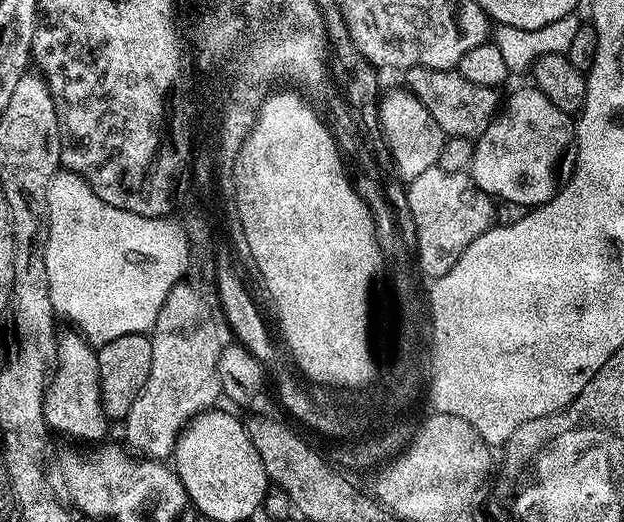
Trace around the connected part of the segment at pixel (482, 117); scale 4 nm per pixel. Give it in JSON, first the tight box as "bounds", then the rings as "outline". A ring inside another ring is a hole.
{"bounds":[403,66,498,139],"outline":[[[412,66],[411,69],[404,71],[403,78],[409,93],[421,101],[427,112],[431,112],[431,120],[435,120],[435,124],[439,124],[441,131],[448,137],[479,139],[497,116],[498,91],[491,86],[471,84],[471,80],[464,78],[456,68],[436,70],[426,66]]]}

